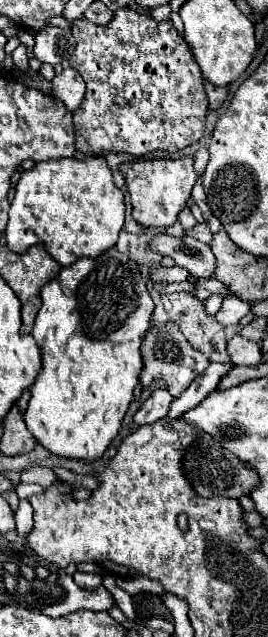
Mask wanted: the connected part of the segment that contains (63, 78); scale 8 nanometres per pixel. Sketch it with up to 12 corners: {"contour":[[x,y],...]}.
{"contour":[[65,68],[51,80],[51,92],[75,112],[85,96],[77,70]]}

